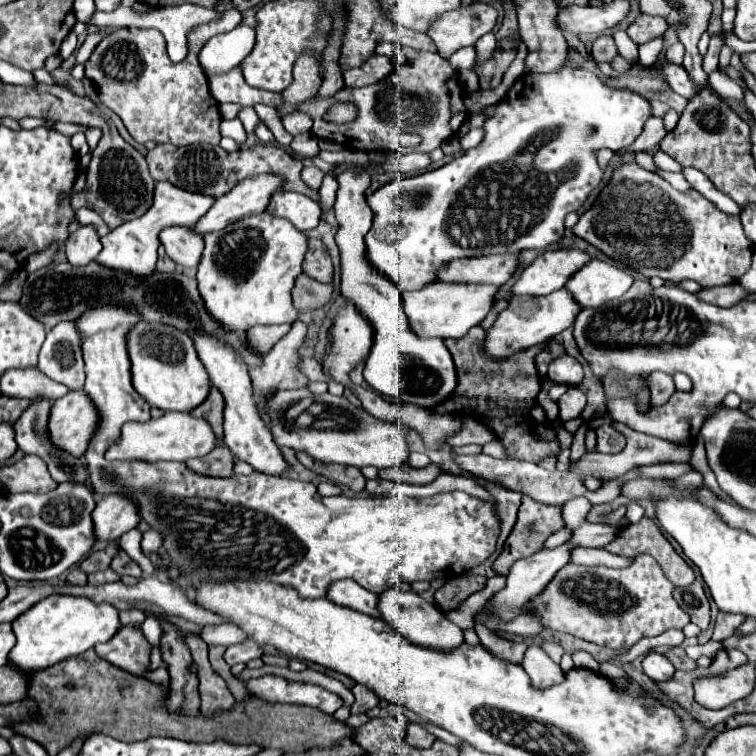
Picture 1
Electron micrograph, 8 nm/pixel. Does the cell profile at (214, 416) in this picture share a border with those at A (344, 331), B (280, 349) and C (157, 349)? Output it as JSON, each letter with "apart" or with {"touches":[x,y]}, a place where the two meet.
{"A":"apart","B":"apart","C":{"touches":[203,401]}}

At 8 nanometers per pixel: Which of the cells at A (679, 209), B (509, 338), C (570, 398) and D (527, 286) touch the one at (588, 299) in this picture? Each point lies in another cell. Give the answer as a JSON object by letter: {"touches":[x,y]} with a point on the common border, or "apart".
{"A":{"touches":[617,263]},"B":{"touches":[573,297]},"C":"apart","D":{"touches":[576,272]}}

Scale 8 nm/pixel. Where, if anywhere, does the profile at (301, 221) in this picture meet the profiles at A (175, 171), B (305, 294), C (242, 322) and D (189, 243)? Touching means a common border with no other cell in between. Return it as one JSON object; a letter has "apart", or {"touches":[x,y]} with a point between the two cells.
{"A":{"touches":[302,193]},"B":"apart","C":{"touches":[286,219]},"D":"apart"}

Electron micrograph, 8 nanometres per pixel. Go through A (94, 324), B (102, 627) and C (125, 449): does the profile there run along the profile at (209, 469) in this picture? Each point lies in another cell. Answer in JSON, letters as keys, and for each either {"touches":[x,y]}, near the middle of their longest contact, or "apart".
{"A":{"touches":[204,474]},"B":"apart","C":{"touches":[201,456]}}

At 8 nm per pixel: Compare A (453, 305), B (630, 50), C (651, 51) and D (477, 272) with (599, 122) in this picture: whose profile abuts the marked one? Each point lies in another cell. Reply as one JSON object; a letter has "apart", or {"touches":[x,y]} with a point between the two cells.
{"A":{"touches":[420,288]},"B":"apart","C":"apart","D":{"touches":[472,257]}}

